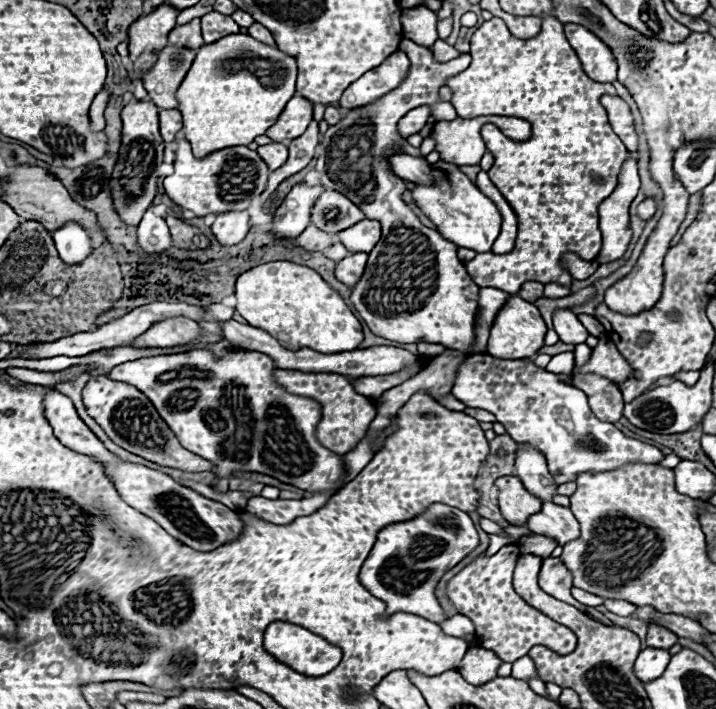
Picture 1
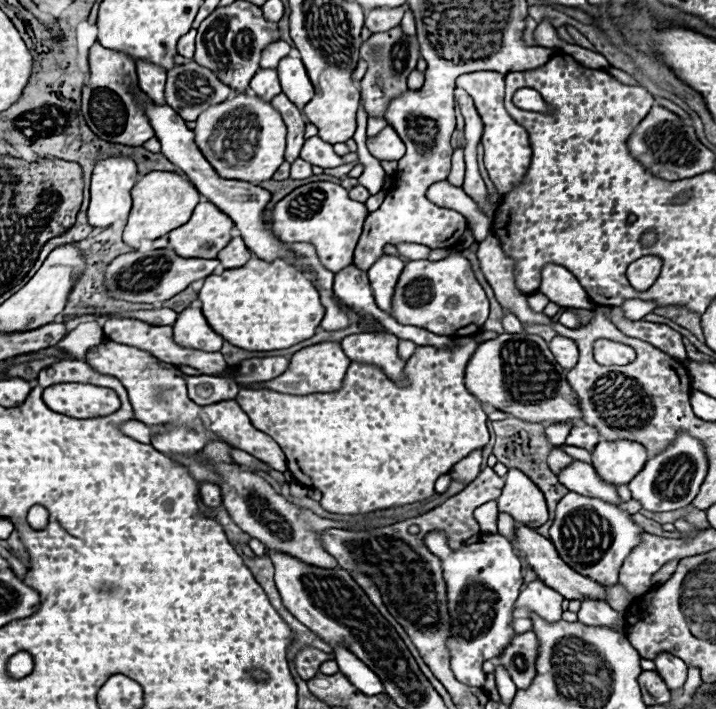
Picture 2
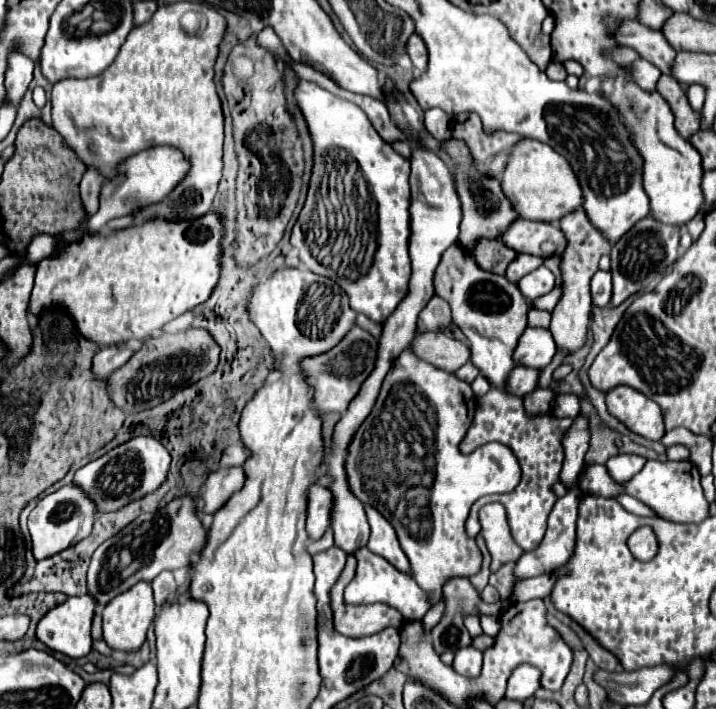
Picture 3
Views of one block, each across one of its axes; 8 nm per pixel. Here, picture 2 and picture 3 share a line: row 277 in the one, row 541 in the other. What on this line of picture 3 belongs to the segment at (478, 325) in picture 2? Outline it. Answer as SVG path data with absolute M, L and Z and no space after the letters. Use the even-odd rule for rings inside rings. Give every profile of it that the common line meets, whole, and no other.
M404 350L384 378L370 418L366 418L358 428L346 458L352 492L364 504L374 504L374 508L380 510L380 514L384 514L396 528L400 546L410 560L412 574L416 582L430 592L432 604L442 596L442 586L450 576L472 576L480 570L482 554L474 538L468 538L464 530L470 506L482 496L512 492L522 476L518 460L508 446L480 446L470 456L460 454L458 444L474 418L474 404L476 400L468 382L462 382L454 374L434 368L410 354L410 350Z

